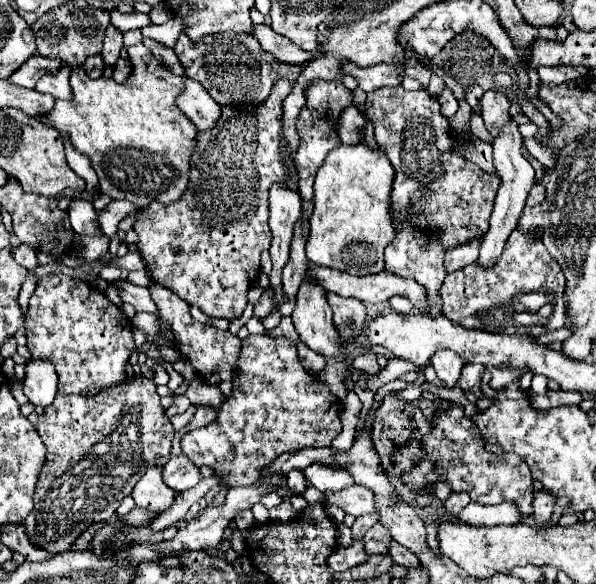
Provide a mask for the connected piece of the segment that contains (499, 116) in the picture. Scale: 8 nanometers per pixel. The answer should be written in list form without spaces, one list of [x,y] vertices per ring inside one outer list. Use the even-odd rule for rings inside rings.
[[[487,90],[485,96],[481,98],[481,116],[485,120],[485,128],[491,132],[491,136],[499,136],[501,128],[509,124],[509,106],[511,102],[507,96],[499,90]]]

